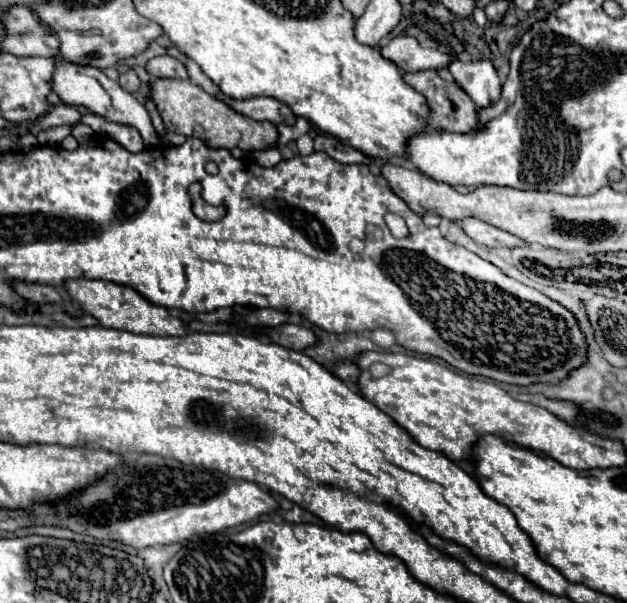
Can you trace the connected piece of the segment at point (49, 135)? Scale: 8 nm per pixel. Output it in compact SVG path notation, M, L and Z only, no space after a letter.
M73 125L45 129L37 135L37 141L39 141L39 145L59 145L63 141L63 137L67 137L71 133L71 129L73 129Z

